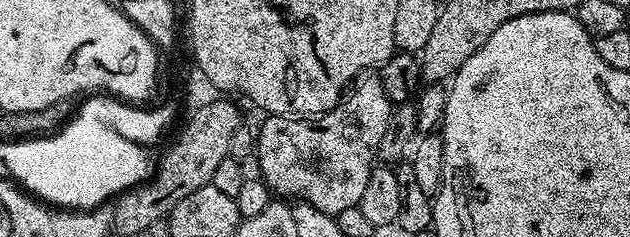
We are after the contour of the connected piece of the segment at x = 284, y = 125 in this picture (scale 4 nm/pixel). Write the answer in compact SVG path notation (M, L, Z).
M355 85L352 92L321 115L320 120L289 114L263 117L262 127L256 130L256 161L257 173L266 187L279 199L307 202L325 214L337 216L344 208L358 206L380 148L378 130L370 134L370 142L362 138L362 118L370 118L370 110L366 110L366 114L362 114L362 110L366 110L366 106L362 106L362 90Z

